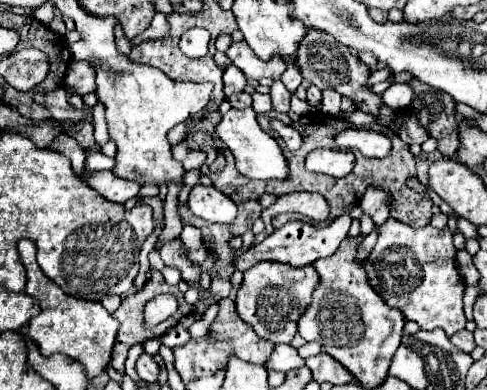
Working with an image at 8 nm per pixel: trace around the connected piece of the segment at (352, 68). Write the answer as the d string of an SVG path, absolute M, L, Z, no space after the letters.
M307 28L307 34L297 48L297 64L301 68L303 78L311 80L319 90L333 88L341 96L349 96L363 112L377 116L377 106L383 100L381 100L381 96L369 92L369 88L365 86L365 80L371 70L347 46L337 44L337 40L333 40L333 36L321 32L317 28Z

